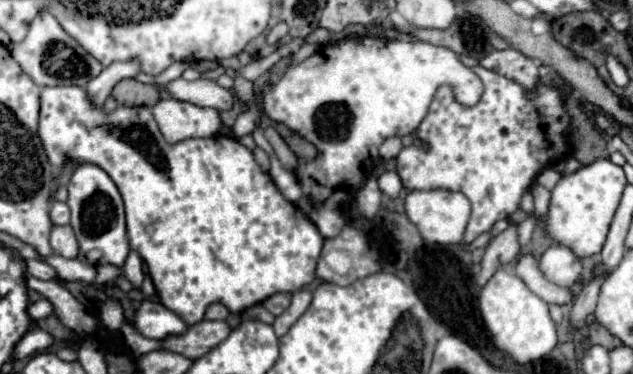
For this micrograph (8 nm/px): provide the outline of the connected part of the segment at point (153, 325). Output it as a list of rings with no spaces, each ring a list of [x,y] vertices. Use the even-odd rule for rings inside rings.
[[[142,300],[134,316],[134,328],[146,338],[162,340],[170,334],[182,334],[186,330],[186,324],[162,304],[156,304],[152,300]]]

